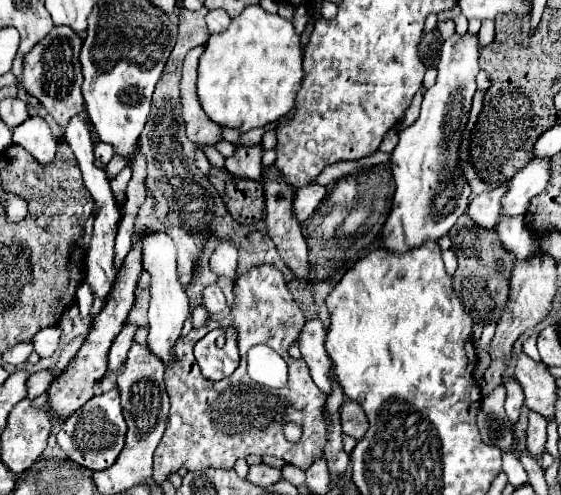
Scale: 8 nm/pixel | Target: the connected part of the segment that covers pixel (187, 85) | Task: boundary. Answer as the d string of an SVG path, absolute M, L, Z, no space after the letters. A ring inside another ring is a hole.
M197 46L189 50L185 62L183 62L183 80L181 80L181 104L183 104L183 118L187 128L187 138L193 140L197 146L215 146L217 140L221 140L219 124L211 122L207 114L203 112L199 98L195 94L195 82L197 82L197 64L203 54L203 46Z

